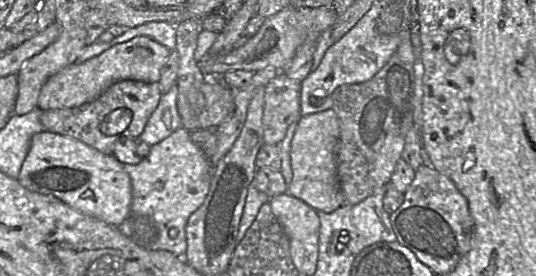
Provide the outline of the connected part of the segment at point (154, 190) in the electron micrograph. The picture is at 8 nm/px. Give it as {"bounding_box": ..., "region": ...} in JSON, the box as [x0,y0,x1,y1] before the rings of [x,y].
{"bounding_box":[119,129,213,257],"region":[[[178,129],[152,145],[140,163],[124,164],[124,169],[131,179],[132,201],[119,231],[143,249],[166,250],[183,257],[188,219],[204,202],[213,173],[212,164],[192,141],[191,131]]]}

